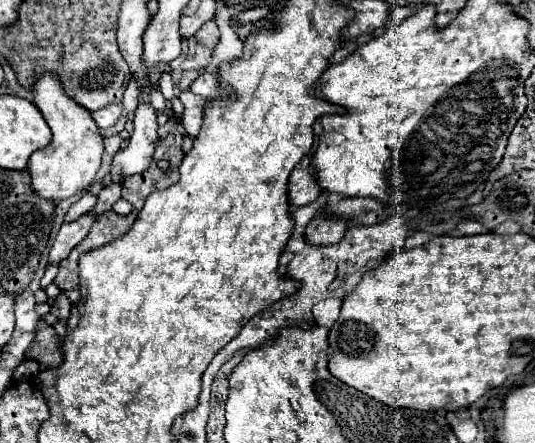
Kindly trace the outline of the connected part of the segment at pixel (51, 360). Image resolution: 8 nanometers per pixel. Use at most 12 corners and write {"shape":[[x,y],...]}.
{"shape":[[38,322],[36,338],[26,358],[50,368],[62,362],[58,336],[46,322]]}

